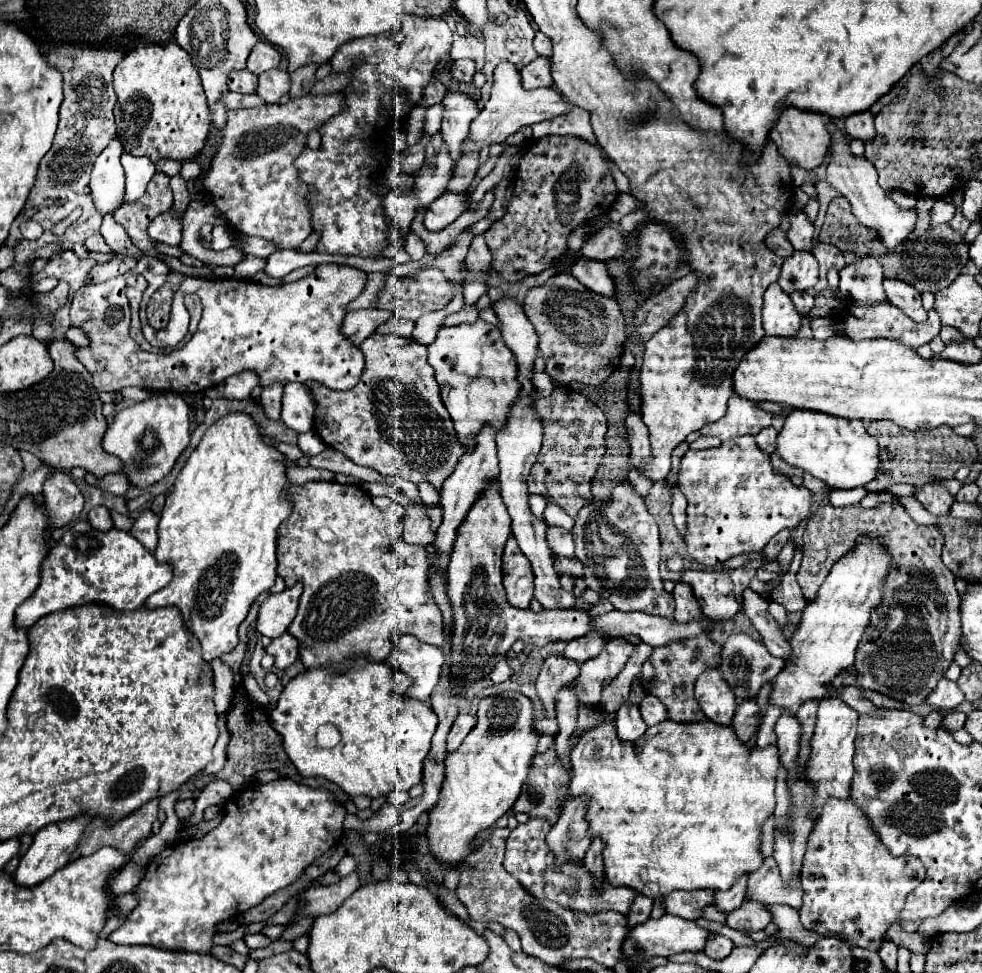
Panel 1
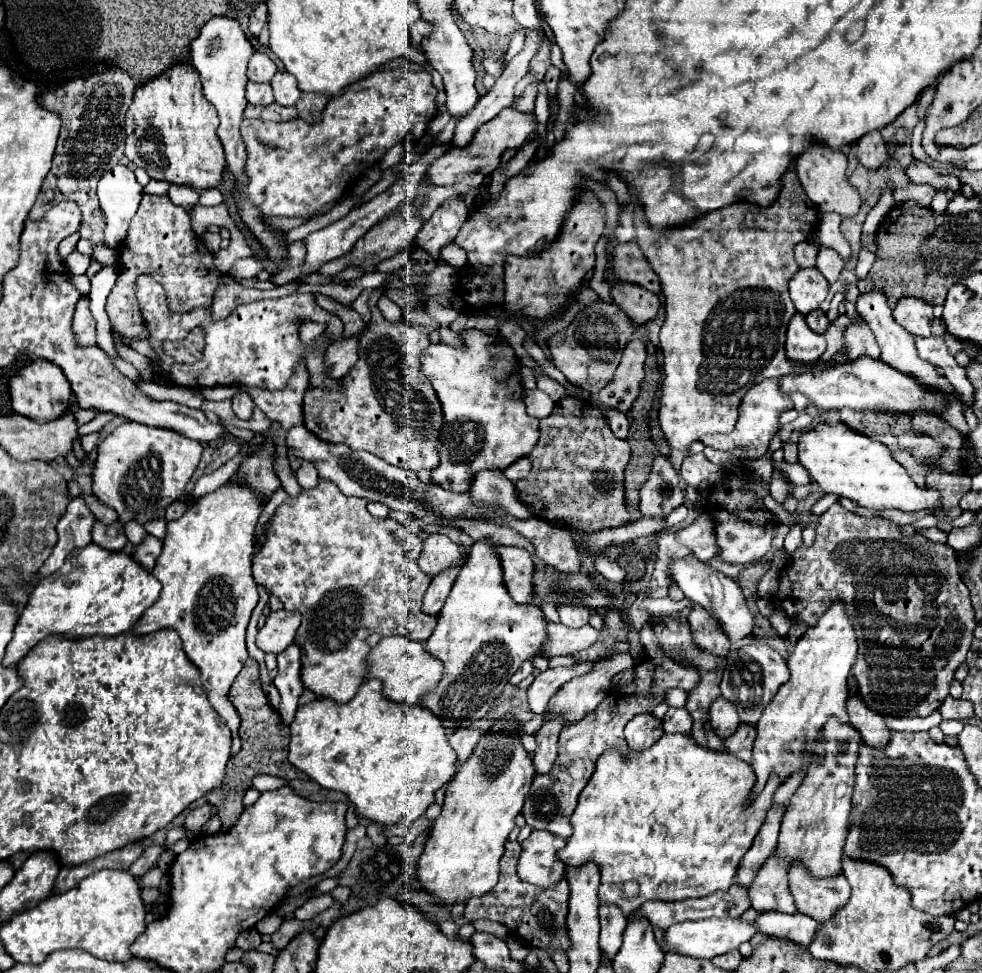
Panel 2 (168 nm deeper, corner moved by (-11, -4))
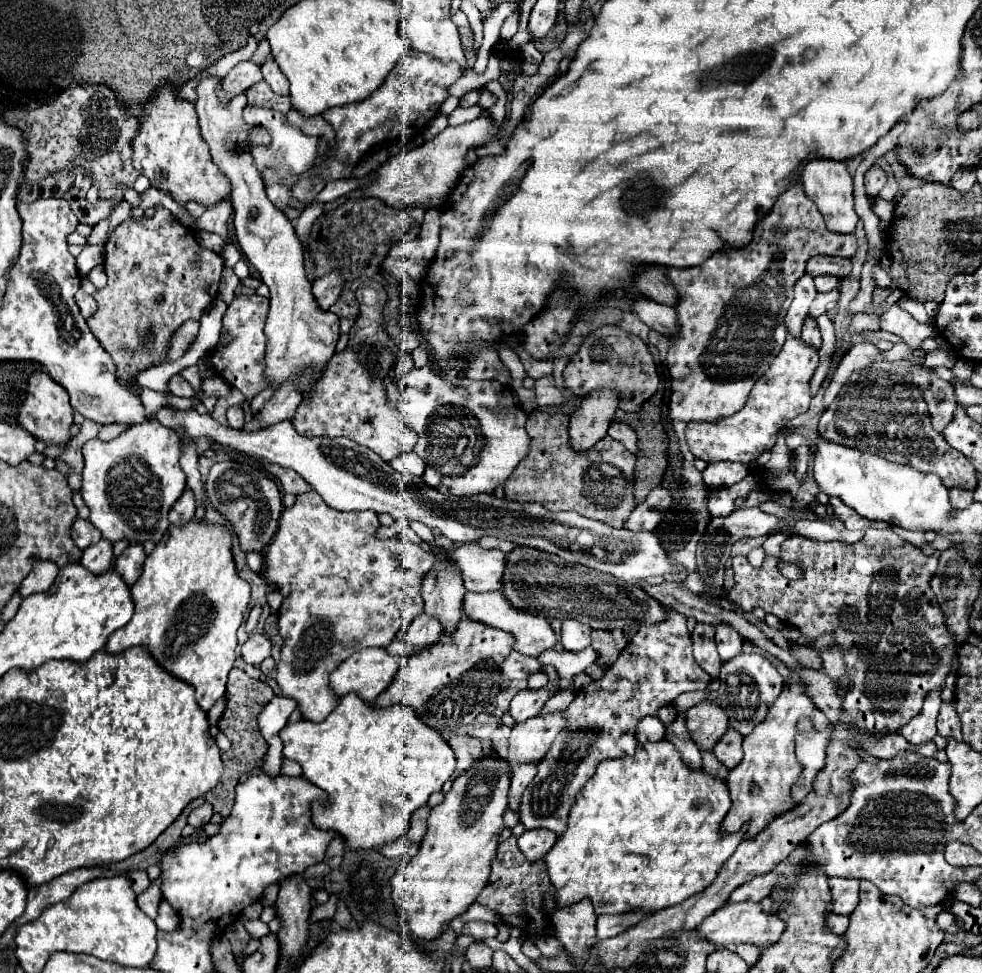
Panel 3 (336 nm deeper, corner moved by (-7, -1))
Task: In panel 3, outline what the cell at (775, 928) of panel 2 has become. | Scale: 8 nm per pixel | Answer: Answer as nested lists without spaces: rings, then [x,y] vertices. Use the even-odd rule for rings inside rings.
[[[830,915],[828,921],[826,921],[826,925],[828,925],[828,929],[830,929],[832,933],[844,935],[846,929],[848,929],[848,921],[850,921],[848,915]]]

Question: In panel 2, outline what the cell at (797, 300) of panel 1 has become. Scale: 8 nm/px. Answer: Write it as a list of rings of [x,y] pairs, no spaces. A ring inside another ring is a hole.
[[[820,308],[812,310],[812,312],[806,316],[806,322],[808,322],[808,326],[810,326],[814,332],[818,332],[818,334],[822,334],[822,332],[830,326],[830,320],[828,320],[826,312],[820,310]]]

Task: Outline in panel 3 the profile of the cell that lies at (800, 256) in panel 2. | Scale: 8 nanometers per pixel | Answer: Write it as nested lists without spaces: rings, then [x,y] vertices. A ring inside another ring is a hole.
[[[812,257],[806,265],[806,273],[816,275],[832,275],[832,277],[848,277],[852,273],[850,259],[836,259],[836,257]]]

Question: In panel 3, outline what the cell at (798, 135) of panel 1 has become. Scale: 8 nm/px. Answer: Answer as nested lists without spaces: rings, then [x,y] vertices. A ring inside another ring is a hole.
[[[814,159],[802,171],[802,185],[808,195],[822,213],[826,227],[832,233],[854,233],[858,215],[854,211],[854,195],[852,195],[852,175],[846,169],[844,161],[828,161],[828,159]]]

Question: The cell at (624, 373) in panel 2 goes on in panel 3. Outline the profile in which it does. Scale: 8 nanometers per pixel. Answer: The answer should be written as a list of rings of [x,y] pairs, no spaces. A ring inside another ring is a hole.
[[[600,389],[592,391],[588,397],[582,399],[580,407],[574,411],[570,419],[570,445],[576,451],[592,449],[596,441],[600,441],[614,417],[614,411],[618,409],[618,393],[614,389]]]

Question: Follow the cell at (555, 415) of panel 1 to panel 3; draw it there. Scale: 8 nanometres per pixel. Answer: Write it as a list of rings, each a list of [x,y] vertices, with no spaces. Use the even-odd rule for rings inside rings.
[[[532,411],[528,415],[526,431],[530,437],[530,451],[520,461],[520,465],[514,469],[510,479],[506,481],[504,495],[512,501],[538,501],[546,509],[552,509],[552,511],[572,509],[588,519],[596,519],[596,521],[602,521],[602,523],[618,527],[618,529],[624,527],[624,521],[630,517],[632,509],[636,507],[634,489],[632,489],[636,457],[610,437],[604,437],[602,441],[598,441],[590,451],[574,453],[568,447],[568,421],[570,421],[570,417],[564,413],[554,413],[554,415],[548,413],[548,421],[544,421],[544,425],[540,425],[540,411]]]

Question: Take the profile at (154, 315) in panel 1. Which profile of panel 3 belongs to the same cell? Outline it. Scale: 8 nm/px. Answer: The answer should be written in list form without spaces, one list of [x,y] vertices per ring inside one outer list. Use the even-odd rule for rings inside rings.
[[[156,207],[154,217],[146,219],[126,219],[122,221],[108,237],[104,245],[104,271],[108,275],[108,285],[94,293],[98,303],[96,313],[88,319],[90,331],[96,335],[100,345],[110,353],[112,361],[116,361],[116,373],[120,373],[120,381],[132,381],[132,389],[140,395],[140,385],[136,383],[136,375],[144,369],[160,365],[170,349],[170,339],[174,331],[188,319],[200,319],[210,303],[218,297],[220,283],[220,261],[222,257],[214,251],[206,251],[200,247],[194,233],[182,225],[174,225],[172,213],[164,207]],[[200,255],[200,265],[194,267],[192,259]]]

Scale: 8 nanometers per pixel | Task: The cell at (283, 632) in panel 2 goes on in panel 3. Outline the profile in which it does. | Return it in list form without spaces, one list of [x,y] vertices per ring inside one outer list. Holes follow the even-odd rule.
[[[250,635],[250,639],[242,645],[242,659],[250,665],[260,665],[266,657],[270,657],[272,643],[270,639],[262,635]]]

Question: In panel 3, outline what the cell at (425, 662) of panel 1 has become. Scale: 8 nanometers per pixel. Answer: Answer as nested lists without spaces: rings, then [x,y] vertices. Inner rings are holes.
[[[368,647],[368,649],[362,649],[358,653],[354,653],[352,657],[348,657],[344,663],[340,663],[332,675],[330,675],[330,689],[336,697],[344,697],[348,693],[356,693],[358,697],[362,697],[366,703],[374,701],[388,685],[390,681],[396,677],[398,669],[400,669],[400,663],[404,665],[408,659],[400,659],[400,657],[392,657],[388,655],[386,649],[382,647]]]

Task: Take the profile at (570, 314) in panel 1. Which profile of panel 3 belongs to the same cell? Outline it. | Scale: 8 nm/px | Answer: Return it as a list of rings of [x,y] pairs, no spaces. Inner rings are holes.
[[[600,327],[584,339],[580,351],[564,369],[564,387],[576,397],[586,397],[594,389],[614,387],[620,393],[620,409],[636,413],[658,389],[656,363],[640,337],[630,335],[620,327]]]

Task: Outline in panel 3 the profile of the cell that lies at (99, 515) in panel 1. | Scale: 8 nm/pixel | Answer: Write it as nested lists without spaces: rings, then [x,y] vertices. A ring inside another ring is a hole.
[[[98,541],[94,545],[90,545],[88,549],[84,549],[84,555],[82,555],[82,565],[100,575],[104,571],[110,569],[110,561],[112,561],[112,543],[110,541]]]

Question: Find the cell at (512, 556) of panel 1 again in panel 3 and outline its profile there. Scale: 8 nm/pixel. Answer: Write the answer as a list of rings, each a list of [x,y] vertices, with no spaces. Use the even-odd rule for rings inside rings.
[[[464,543],[456,549],[442,551],[432,545],[432,553],[440,559],[452,561],[464,581],[466,591],[500,591],[506,555],[498,549],[482,549],[476,543]]]

